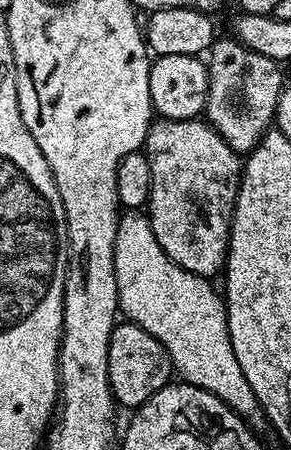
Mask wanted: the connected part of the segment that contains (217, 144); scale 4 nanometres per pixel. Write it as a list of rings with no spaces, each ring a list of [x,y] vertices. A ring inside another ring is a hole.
[[[155,118],[146,134],[144,150],[150,157],[152,185],[148,214],[152,233],[160,241],[160,249],[168,253],[176,265],[197,275],[214,277],[226,265],[226,250],[230,248],[230,218],[238,200],[238,186],[242,183],[243,160],[222,140],[216,128],[201,118],[174,120]]]

